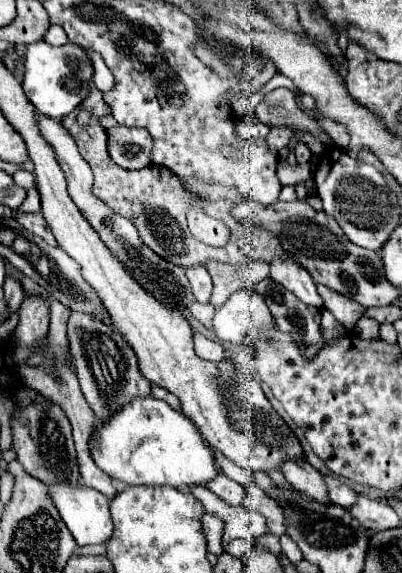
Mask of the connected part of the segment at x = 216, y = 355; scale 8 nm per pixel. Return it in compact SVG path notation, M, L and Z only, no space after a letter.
M195 334L195 352L205 360L213 360L213 362L225 360L225 352L223 352L221 344L205 338L203 334Z

